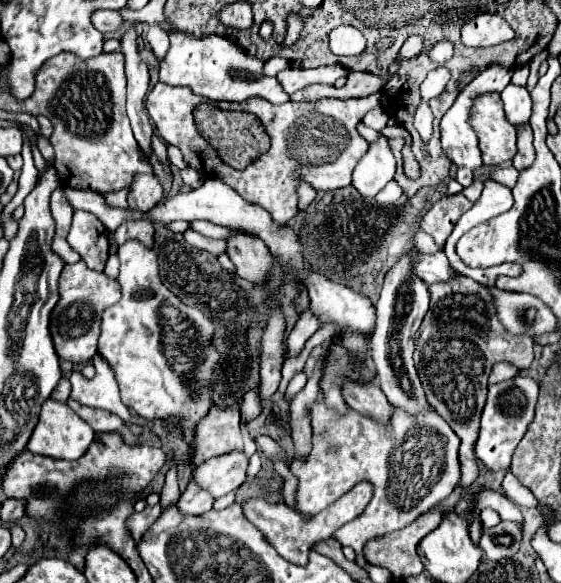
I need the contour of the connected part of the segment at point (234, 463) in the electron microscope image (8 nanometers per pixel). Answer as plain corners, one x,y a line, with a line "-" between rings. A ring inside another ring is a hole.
231,451
213,459
207,459
201,463
193,477
205,491
211,491
211,495
223,497
245,483
247,479
247,465
249,459
241,451

